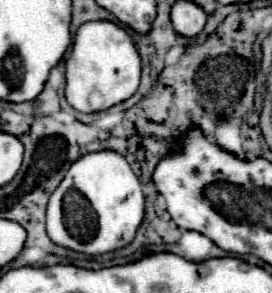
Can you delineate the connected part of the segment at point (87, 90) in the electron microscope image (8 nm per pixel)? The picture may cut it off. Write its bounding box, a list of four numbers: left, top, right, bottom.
[66,21,140,113]

